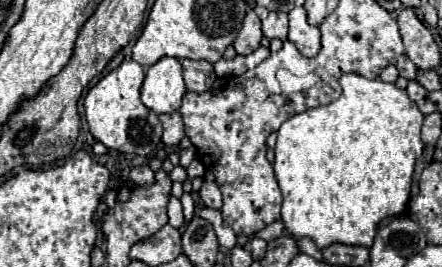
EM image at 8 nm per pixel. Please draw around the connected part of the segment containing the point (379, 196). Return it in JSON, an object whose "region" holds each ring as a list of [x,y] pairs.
{"region":[[[344,73],[340,85],[342,93],[336,101],[308,109],[284,121],[278,129],[278,141],[274,147],[274,171],[284,197],[284,227],[296,239],[310,237],[320,249],[330,243],[370,247],[378,223],[406,209],[414,163],[424,149],[420,139],[424,115],[404,89],[380,79],[366,79],[358,73]]]}

